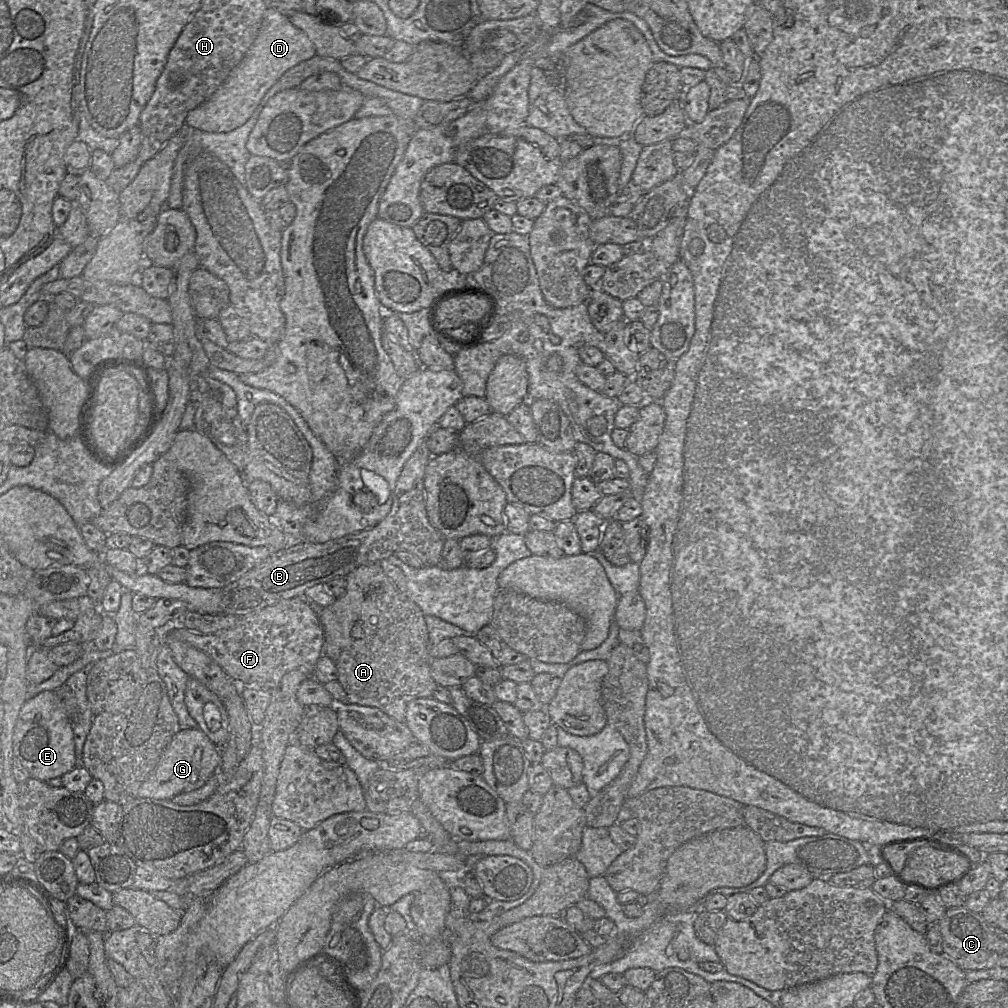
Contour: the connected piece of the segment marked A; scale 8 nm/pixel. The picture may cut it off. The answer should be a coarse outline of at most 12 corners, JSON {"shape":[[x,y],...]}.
{"shape":[[378,563],[318,612],[348,703],[430,697],[425,615]]}

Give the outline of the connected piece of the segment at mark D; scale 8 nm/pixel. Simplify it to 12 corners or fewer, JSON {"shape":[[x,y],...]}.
{"shape":[[267,7],[251,47],[185,118],[187,129],[243,125],[268,89],[316,55]]}

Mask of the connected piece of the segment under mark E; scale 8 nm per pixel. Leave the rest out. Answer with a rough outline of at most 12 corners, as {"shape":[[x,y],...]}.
{"shape":[[54,690],[22,705],[14,759],[30,778],[75,768],[71,719]]}

